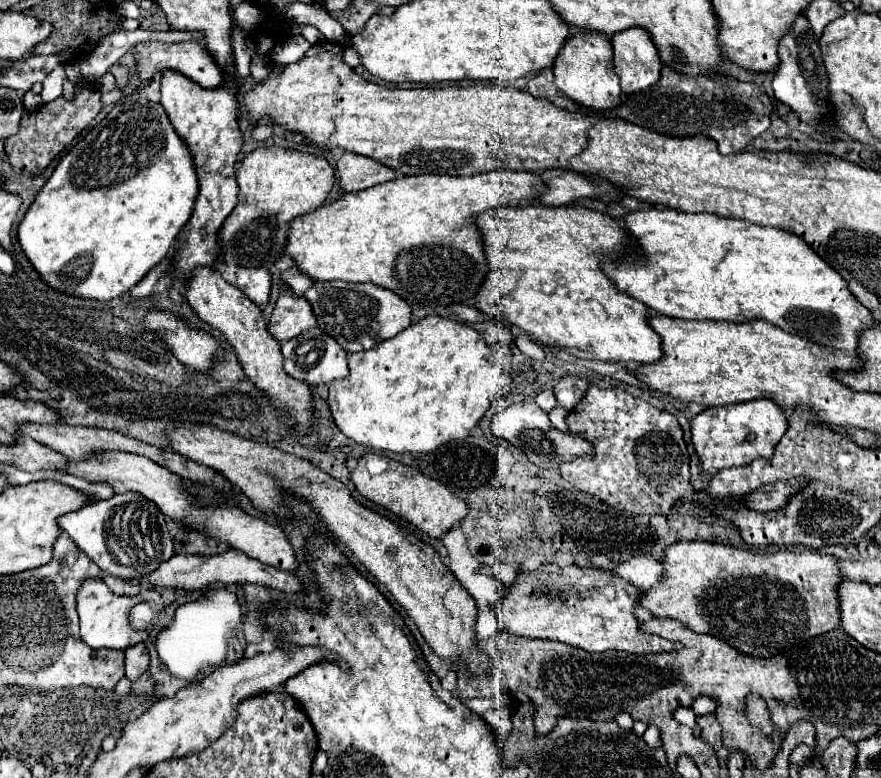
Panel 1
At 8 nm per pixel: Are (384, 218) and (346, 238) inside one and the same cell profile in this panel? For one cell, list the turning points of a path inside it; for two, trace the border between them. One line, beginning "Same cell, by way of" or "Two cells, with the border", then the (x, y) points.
Same cell, by way of (374, 216), (369, 227)

